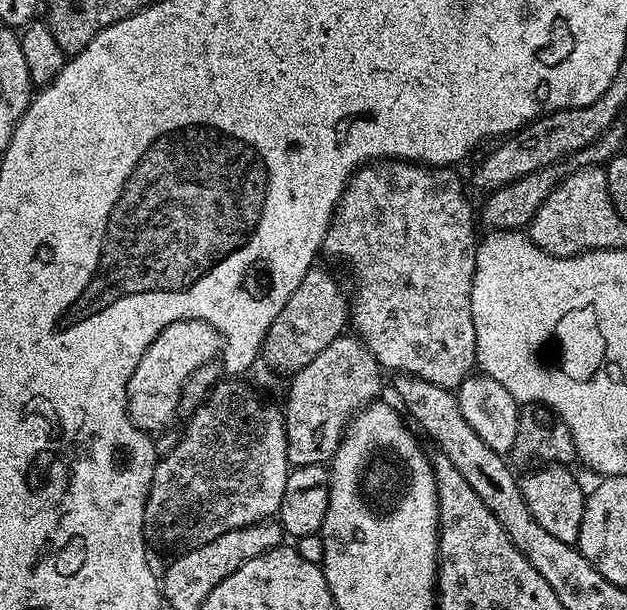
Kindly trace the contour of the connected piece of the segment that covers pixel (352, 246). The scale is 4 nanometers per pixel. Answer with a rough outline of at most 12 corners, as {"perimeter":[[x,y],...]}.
{"perimeter":[[445,166],[358,168],[323,252],[381,368],[457,390],[479,236]]}

